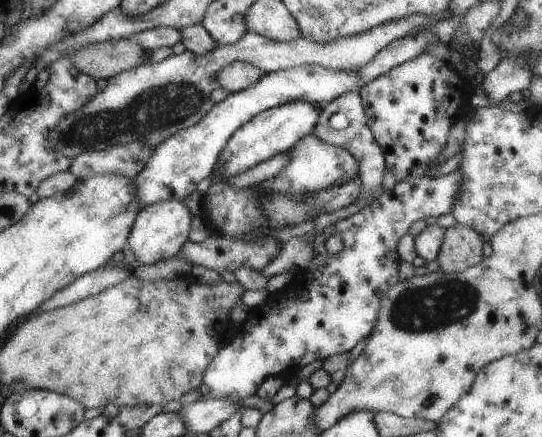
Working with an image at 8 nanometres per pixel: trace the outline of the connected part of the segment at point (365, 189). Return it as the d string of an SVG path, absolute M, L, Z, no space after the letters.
M347 91L323 106L318 114L317 122L312 128L312 136L325 144L346 150L357 163L358 185L360 188L358 198L371 194L372 198L378 197L381 189L381 175L384 170L384 158L381 149L371 129L367 126L364 108L358 91Z

